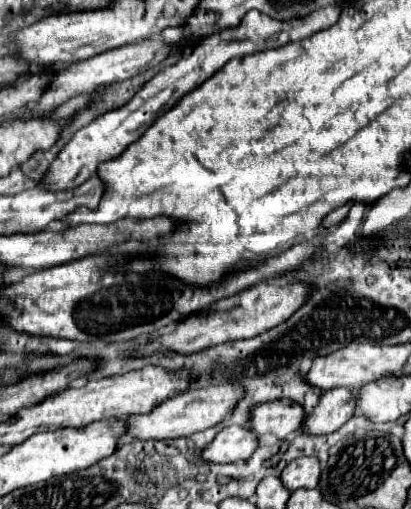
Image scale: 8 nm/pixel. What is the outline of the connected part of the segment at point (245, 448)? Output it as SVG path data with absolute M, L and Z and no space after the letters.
M243 426L223 428L215 440L201 450L201 460L207 464L231 464L247 460L257 448L257 436Z

